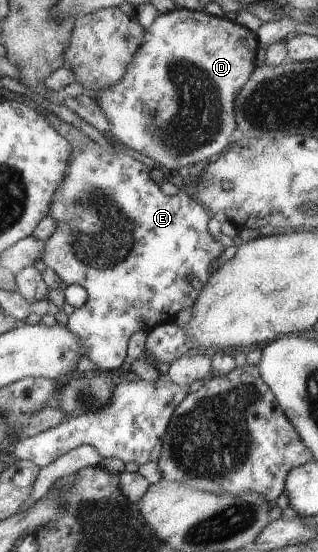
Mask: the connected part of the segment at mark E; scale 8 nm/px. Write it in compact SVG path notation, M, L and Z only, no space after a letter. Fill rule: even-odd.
M93 141L86 146L84 151L73 150L67 171L65 172L62 184L54 195L50 205L50 216L55 219L57 231L45 241L43 261L47 268L52 269L59 279L68 287L71 284L78 284L88 292L88 300L80 309L75 309L74 313L68 317L66 326L74 335L80 337L84 355L96 364L99 371L114 371L119 369L124 363L127 356L127 347L131 335L141 329L146 331L162 323L175 322L176 315L184 309L190 308L195 303L199 291L196 291L190 285L192 277L198 277L203 283L211 277L210 268L214 260L218 260L220 255L225 251L225 247L213 239L213 235L208 231L208 223L212 215L206 210L191 194L190 189L181 188L178 195L172 197L164 195L160 186L158 186L149 175L151 164L146 160L138 157L131 157L125 153L111 155L109 151L103 149Z

